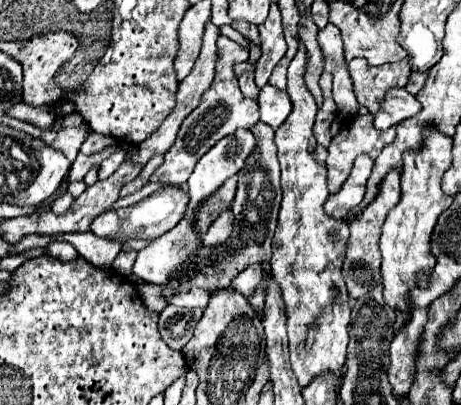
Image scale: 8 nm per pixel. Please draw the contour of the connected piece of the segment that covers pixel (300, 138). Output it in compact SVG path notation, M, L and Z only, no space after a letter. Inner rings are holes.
M301 45L293 57L287 71L287 93L293 101L293 111L285 123L275 131L275 143L279 149L281 163L281 189L283 203L279 211L277 231L273 237L273 257L271 271L275 281L281 285L285 311L287 311L287 333L289 333L289 351L291 367L297 375L301 387L305 387L313 377L323 371L333 371L341 375L345 367L347 353L347 325L349 325L349 295L341 275L341 263L345 259L345 243L349 239L349 223L345 219L327 217L323 203L327 201L327 179L325 165L319 165L313 159L315 137L311 133L317 105L313 95L303 83L305 73L305 47ZM333 287L339 287L339 295L333 293ZM315 325L317 335L311 349L305 349L307 327Z

